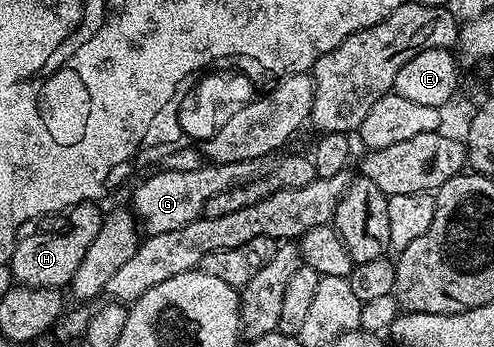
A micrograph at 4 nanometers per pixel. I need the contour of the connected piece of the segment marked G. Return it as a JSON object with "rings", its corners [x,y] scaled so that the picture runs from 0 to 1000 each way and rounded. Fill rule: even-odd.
{"rings":[[[498,461],[496,467],[464,467],[462,473],[419,467],[399,490],[324,490],[275,536],[273,568],[267,571],[263,597],[275,620],[287,666],[298,680],[336,674],[342,663],[366,663],[366,651],[411,622],[411,597],[423,582],[423,571],[431,571],[431,559],[447,559],[466,542],[480,542],[526,516],[534,504],[532,478],[536,478],[532,461]]]}

